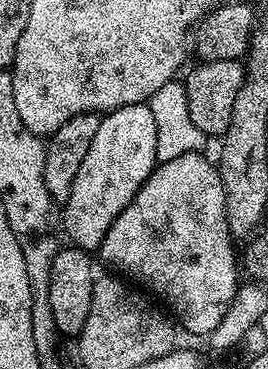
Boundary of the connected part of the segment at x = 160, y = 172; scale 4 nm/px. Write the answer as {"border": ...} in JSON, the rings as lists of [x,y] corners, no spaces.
{"border":[[[201,152],[180,155],[180,159],[168,159],[155,167],[140,191],[136,191],[132,203],[128,203],[112,227],[108,227],[108,235],[104,235],[102,240],[100,256],[112,268],[119,269],[114,271],[123,278],[131,282],[139,281],[134,283],[143,290],[151,289],[176,321],[178,316],[179,326],[182,324],[188,332],[205,338],[214,330],[216,323],[224,319],[224,311],[228,311],[236,295],[240,284],[240,261],[236,249],[234,253],[236,241],[230,234],[228,215],[225,213],[226,196],[222,176],[218,174],[217,164],[211,158],[209,161],[202,156]]]}

